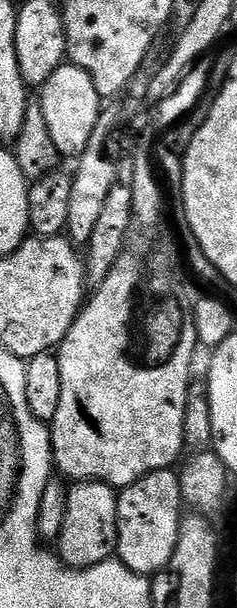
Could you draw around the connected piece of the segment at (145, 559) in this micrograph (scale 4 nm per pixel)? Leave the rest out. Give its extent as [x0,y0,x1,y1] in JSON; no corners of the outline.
[118,468,185,578]

